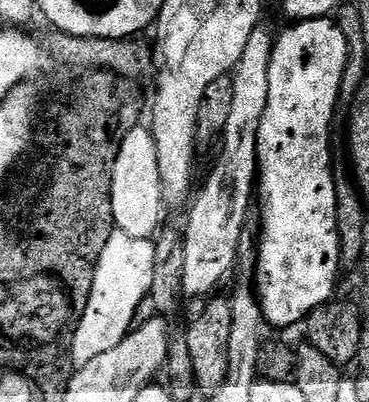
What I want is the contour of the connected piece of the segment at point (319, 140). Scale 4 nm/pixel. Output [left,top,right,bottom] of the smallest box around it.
[255,17,349,329]

